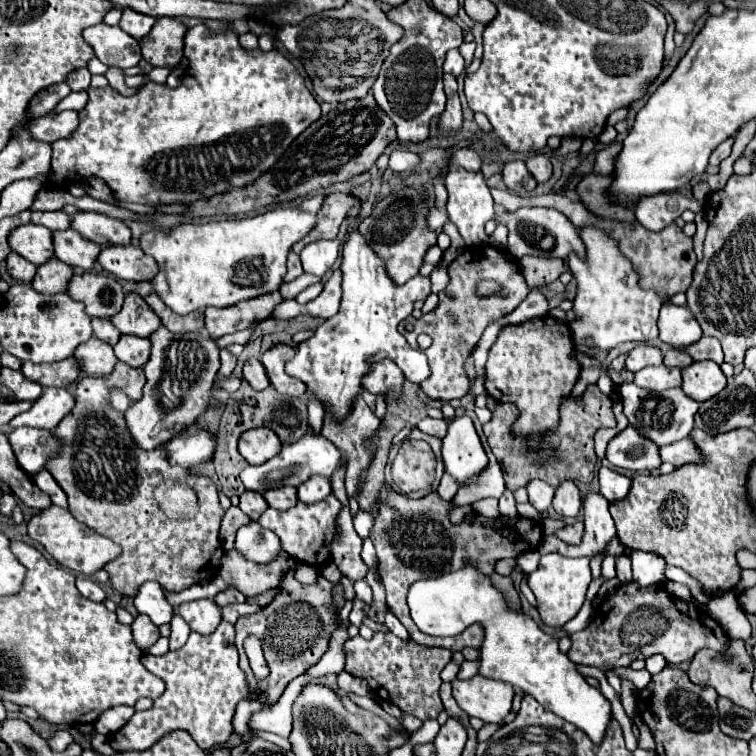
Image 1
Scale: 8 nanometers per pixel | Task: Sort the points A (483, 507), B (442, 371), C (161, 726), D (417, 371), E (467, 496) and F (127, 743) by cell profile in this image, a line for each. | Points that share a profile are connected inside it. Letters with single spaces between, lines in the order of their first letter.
A
B
C F
D
E

